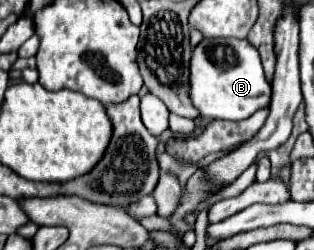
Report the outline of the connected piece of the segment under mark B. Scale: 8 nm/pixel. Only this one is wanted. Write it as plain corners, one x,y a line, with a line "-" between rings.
203,39
191,55
189,63
189,97
195,109
199,109
201,117
207,119
227,119
241,121
253,115
257,109
267,107
271,101
271,85
265,79
263,65
255,47
249,45
247,39

